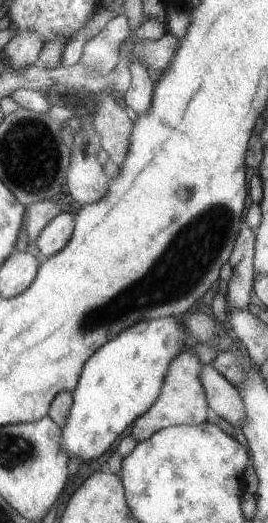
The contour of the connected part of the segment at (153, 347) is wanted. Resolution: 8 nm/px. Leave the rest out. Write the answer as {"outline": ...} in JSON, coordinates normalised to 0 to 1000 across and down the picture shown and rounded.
{"outline":[[[593,606],[504,618],[440,642],[384,658],[313,696],[291,736],[272,748],[272,772],[250,807],[231,813],[228,853],[257,874],[302,874],[310,881],[362,878],[440,834],[575,774],[597,755],[612,723],[646,686],[694,667],[701,641],[683,621],[649,606]]]}

